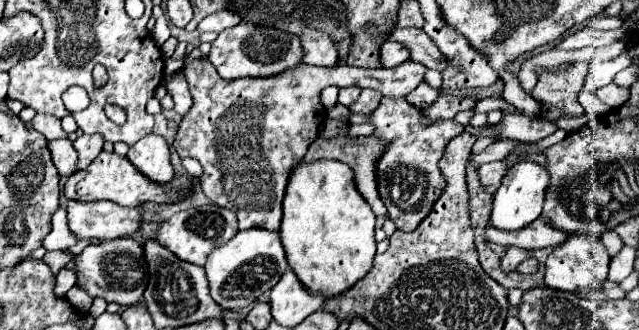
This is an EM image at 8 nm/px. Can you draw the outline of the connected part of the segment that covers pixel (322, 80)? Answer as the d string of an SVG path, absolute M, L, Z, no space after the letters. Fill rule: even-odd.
M208 58L192 60L182 68L192 92L192 108L182 116L178 124L178 134L174 140L174 150L180 158L196 158L204 166L204 176L200 178L204 194L218 206L236 212L238 228L266 228L278 232L282 220L282 200L288 186L290 172L296 164L304 158L308 146L318 138L320 124L324 122L324 106L320 106L320 92L326 86L344 88L352 85L360 88L374 88L386 98L402 98L412 92L424 80L424 66L412 60L396 68L352 68L352 66L334 66L334 68L320 68L300 64L292 70L280 72L268 78L240 78L240 80L222 80L216 68L208 62Z

